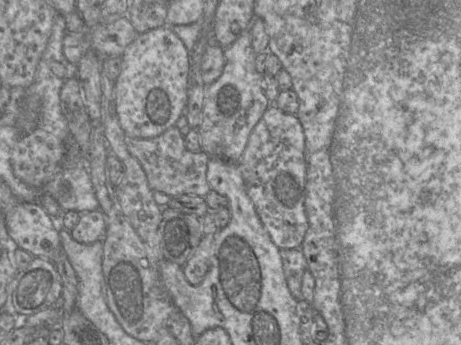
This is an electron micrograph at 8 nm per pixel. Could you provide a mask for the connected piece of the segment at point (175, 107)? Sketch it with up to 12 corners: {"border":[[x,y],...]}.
{"border":[[170,27],[121,55],[115,113],[126,136],[175,126],[190,52]]}

